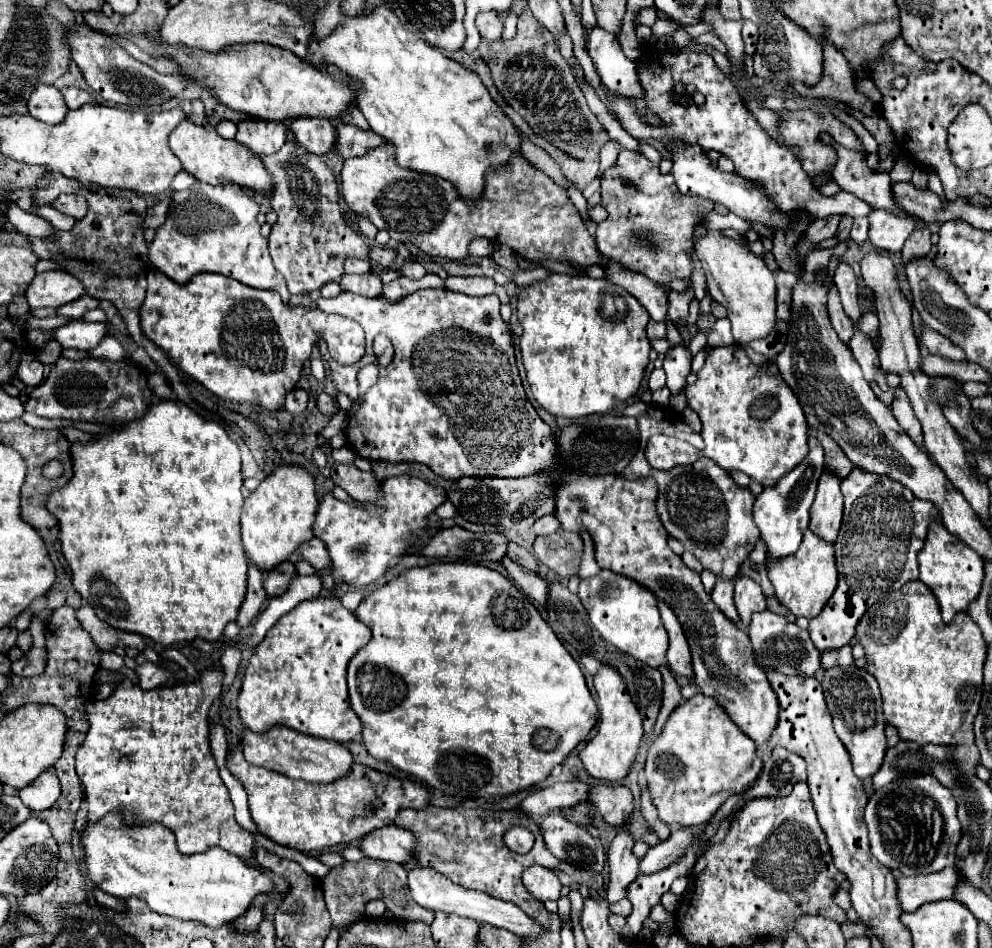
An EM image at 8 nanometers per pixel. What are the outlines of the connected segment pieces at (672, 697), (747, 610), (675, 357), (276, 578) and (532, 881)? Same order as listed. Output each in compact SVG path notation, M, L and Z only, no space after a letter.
M664 667L664 669L662 669L662 677L664 677L664 703L662 703L662 709L660 709L658 721L656 721L654 731L652 731L652 735L650 735L650 737L656 737L656 735L662 731L662 727L664 727L666 719L668 719L668 717L670 717L670 713L676 709L676 705L680 705L680 701L682 701L680 685L678 685L676 677L670 673L670 669L666 669L666 667Z
M736 577L734 601L736 601L740 621L744 625L750 625L750 617L754 611L766 609L766 597L764 597L760 585L756 585L756 581L752 581L748 577Z
M672 345L664 357L664 371L668 375L668 389L672 395L678 395L686 387L686 375L690 373L692 355L684 345Z
M284 561L284 565L280 565L280 569L272 569L272 573L266 573L264 579L264 591L268 597L276 597L282 595L286 591L288 581L296 575L296 569L292 563Z
M532 865L524 871L522 875L524 887L538 899L538 901L548 901L548 899L558 899L562 883L556 877L556 873L552 869L540 867L540 865Z

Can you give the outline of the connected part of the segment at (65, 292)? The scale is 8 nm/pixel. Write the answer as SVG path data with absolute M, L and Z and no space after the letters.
M66 271L38 273L26 291L30 307L60 307L82 297L84 285Z

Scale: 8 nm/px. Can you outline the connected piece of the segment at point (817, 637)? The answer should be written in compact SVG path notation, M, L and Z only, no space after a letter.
M852 469L842 481L844 519L834 543L838 565L838 587L826 607L808 625L810 637L818 651L838 649L856 633L860 617L874 605L890 583L918 579L916 553L922 549L930 517L940 517L930 501L914 499L914 495L890 477Z

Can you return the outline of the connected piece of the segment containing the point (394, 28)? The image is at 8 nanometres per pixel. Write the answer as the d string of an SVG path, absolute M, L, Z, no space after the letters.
M386 5L374 7L374 11L346 17L328 37L316 39L310 35L308 51L312 53L312 65L320 71L326 63L340 67L340 71L358 83L356 107L366 117L370 129L382 135L396 147L396 161L400 167L408 167L420 173L430 173L452 181L468 205L476 203L484 187L484 175L490 165L508 163L510 153L520 151L520 135L516 125L502 113L492 101L488 89L482 85L478 75L460 63L442 55L440 49L428 45L418 35L406 31L394 11Z

